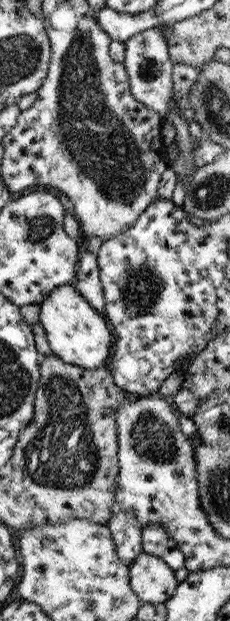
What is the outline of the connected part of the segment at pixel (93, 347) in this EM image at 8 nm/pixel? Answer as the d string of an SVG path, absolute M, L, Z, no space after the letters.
M73 284L55 287L39 305L39 323L45 329L45 335L52 353L58 355L65 363L85 369L103 368L105 360L110 357L112 335L105 319L87 300L79 294Z

